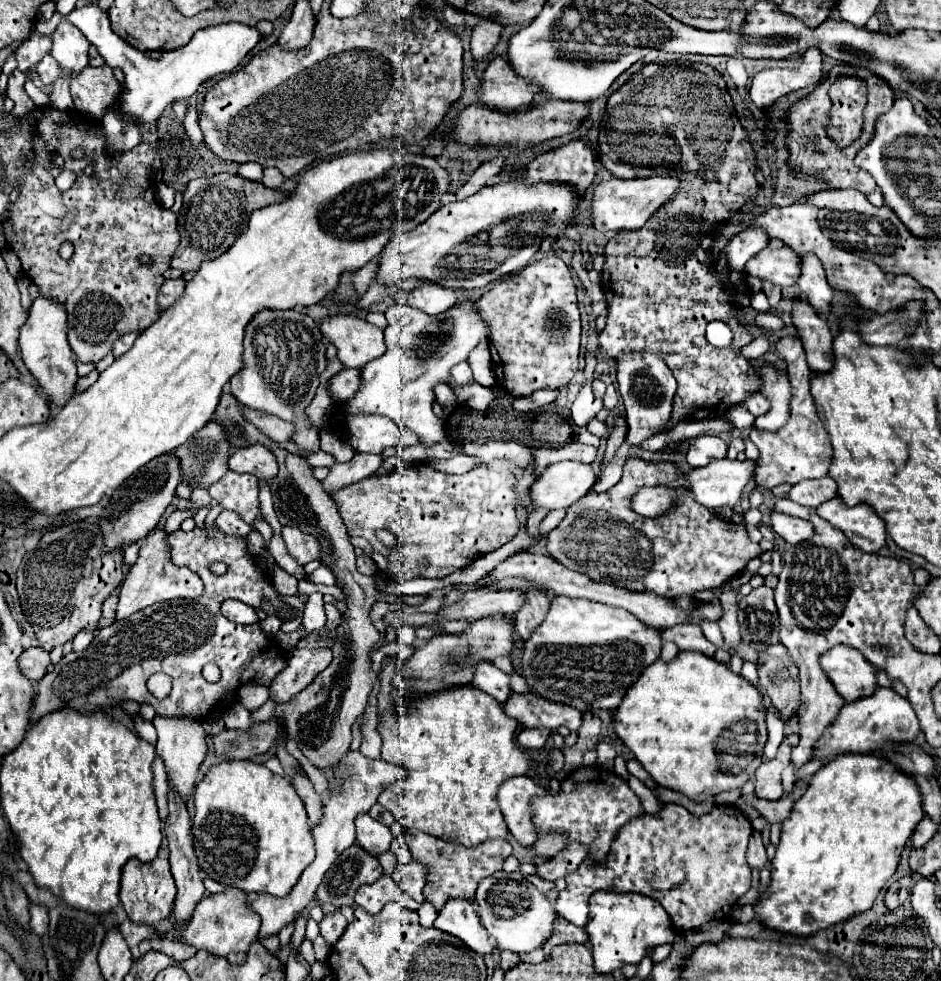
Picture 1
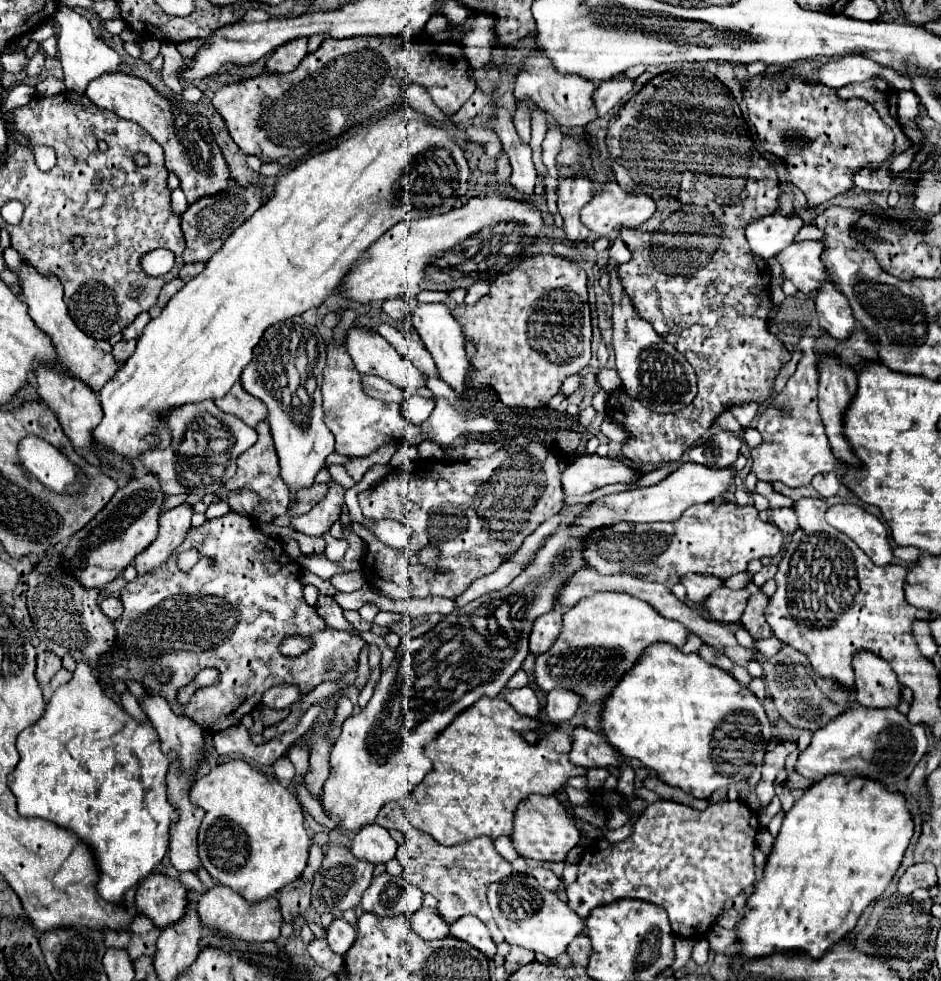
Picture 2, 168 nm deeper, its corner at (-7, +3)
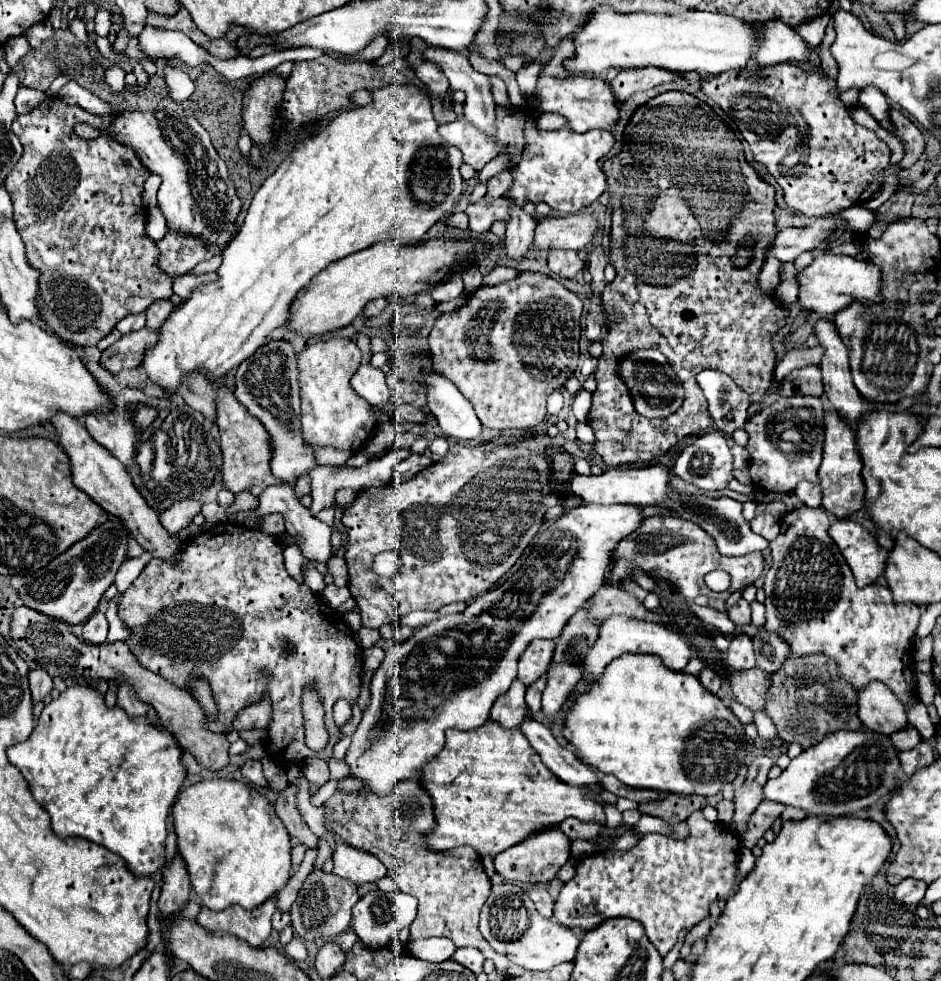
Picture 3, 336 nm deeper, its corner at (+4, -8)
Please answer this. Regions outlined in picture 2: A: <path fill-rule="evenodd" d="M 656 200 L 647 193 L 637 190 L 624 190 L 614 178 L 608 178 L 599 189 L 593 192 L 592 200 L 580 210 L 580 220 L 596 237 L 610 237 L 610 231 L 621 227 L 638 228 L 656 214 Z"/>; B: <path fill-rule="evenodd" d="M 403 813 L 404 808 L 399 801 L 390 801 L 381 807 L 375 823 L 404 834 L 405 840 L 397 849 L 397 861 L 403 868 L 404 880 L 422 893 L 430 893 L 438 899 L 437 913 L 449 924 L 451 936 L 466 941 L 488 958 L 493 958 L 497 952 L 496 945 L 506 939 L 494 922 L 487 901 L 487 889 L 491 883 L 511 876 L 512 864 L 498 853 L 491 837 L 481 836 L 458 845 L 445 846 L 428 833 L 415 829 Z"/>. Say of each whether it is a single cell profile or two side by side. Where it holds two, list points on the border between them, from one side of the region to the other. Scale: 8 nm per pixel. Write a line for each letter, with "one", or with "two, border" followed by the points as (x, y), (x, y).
A: one
B: two, border (449, 924), (468, 913), (477, 916), (488, 930), (490, 938), (496, 944)

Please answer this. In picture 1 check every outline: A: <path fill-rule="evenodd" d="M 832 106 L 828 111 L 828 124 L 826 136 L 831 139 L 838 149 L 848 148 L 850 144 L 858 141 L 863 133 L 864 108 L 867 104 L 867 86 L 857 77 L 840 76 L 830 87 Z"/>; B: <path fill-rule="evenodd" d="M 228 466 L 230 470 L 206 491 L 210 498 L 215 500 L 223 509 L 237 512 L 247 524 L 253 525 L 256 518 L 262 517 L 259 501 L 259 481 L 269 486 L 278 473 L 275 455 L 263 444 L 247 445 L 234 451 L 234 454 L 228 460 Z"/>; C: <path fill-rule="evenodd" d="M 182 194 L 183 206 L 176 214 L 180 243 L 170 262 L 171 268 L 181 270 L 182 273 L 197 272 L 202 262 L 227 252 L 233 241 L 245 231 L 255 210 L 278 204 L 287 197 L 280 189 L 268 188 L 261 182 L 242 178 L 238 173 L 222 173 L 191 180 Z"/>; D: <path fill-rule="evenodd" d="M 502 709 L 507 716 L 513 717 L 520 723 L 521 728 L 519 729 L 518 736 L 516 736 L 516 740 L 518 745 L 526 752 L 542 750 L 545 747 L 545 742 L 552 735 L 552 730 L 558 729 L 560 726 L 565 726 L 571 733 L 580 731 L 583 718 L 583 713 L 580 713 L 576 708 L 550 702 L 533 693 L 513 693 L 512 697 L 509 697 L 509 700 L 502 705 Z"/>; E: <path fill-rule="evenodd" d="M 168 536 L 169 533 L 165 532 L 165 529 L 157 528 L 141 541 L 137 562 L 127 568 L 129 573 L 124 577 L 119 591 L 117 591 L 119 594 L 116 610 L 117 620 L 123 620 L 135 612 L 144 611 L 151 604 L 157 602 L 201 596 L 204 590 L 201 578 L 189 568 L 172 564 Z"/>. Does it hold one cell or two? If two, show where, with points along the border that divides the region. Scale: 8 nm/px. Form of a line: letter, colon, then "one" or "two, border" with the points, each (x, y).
A: one
B: two, border (230, 469), (237, 472), (247, 472), (258, 481)
C: one
D: two, border (521, 728), (543, 725), (552, 729)
E: one

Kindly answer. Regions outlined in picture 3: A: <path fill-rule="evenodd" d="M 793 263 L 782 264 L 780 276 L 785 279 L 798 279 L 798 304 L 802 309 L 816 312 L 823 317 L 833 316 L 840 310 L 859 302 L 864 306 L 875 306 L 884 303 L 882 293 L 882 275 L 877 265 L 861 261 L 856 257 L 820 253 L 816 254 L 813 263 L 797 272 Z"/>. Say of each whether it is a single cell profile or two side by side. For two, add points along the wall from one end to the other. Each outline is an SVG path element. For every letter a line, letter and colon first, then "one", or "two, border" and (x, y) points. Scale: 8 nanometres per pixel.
A: one

